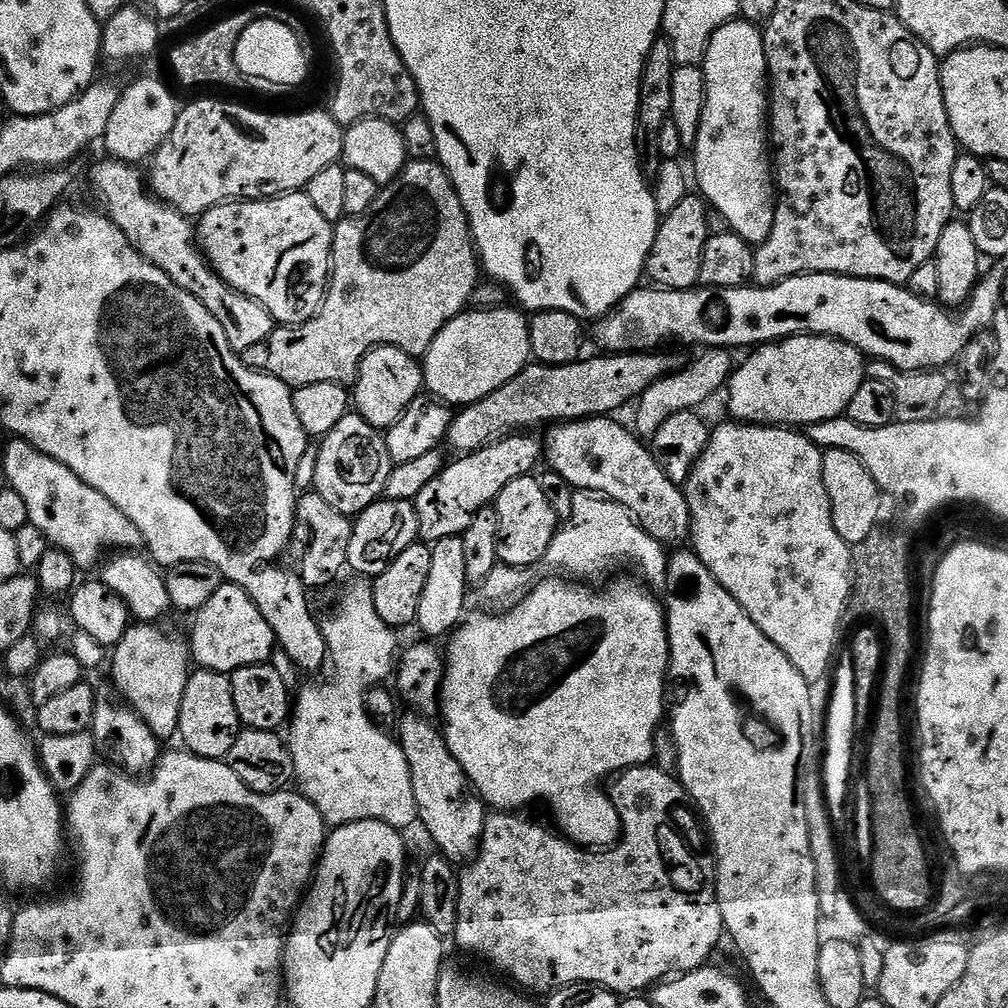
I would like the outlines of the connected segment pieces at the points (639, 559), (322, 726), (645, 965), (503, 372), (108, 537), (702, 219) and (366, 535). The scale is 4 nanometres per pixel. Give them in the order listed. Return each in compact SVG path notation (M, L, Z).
M576 490L572 517L557 527L556 537L550 542L550 550L546 550L542 564L552 571L549 573L576 582L592 582L595 576L614 571L616 564L633 564L649 585L660 586L668 573L668 558L665 545L646 534L627 508L599 494Z
M356 582L360 584L352 584L340 596L340 601L336 604L336 609L329 614L325 620L322 620L324 629L324 641L328 647L330 664L336 667L336 685L332 684L316 684L313 688L299 689L300 697L295 697L294 707L290 712L290 723L286 728L286 743L288 752L292 755L292 770L294 773L295 783L298 785L298 791L301 796L308 799L318 810L318 814L322 814L325 825L332 828L340 828L344 824L350 822L362 822L363 820L381 820L386 822L386 826L397 830L405 830L413 823L417 823L416 803L414 802L414 786L410 782L410 766L406 762L406 754L402 754L399 743L395 739L392 740L383 732L385 730L376 720L371 718L365 708L365 696L369 689L375 688L377 685L383 685L387 676L388 679L393 675L394 665L398 659L398 647L396 648L397 629L391 628L386 622L382 622L382 618L378 618L378 610L374 610L374 598L372 597L372 586L368 582Z
M641 766L625 768L615 777L614 783L616 785L610 788L610 799L620 811L622 825L622 835L615 846L607 850L580 848L572 841L564 839L559 831L551 827L543 828L532 820L523 820L520 817L523 815L513 814L508 810L492 810L485 815L480 843L467 865L469 868L459 873L460 889L456 899L454 941L456 940L462 951L489 960L498 971L505 972L513 980L511 983L517 989L525 993L551 994L557 988L565 988L571 984L596 984L624 998L633 994L644 994L669 978L705 967L711 961L708 959L711 958L712 951L719 946L720 939L725 939L724 919L716 901L716 861L710 855L705 841L704 844L700 841L699 830L692 824L684 825L676 821L676 804L685 803L686 800L685 790L679 779L673 773L663 772L655 766Z
M519 307L480 308L477 312L465 310L453 318L434 338L422 357L424 369L424 388L435 399L449 406L467 406L494 394L506 382L518 378L522 369L527 368L533 359L531 350L529 317Z
M19 438L9 441L4 448L7 487L18 490L26 501L28 522L46 534L51 547L70 554L77 569L95 569L105 554L113 550L136 550L143 545L144 539L138 526L134 526L134 522L130 522L130 518L126 518L126 514L122 514L122 510L118 510L118 506L114 506L106 494L98 494L94 486L86 486L86 482L82 482L74 470L42 454L30 446L30 442Z
M689 194L682 198L682 202L678 202L678 206L674 206L674 210L670 210L670 214L663 217L660 222L660 228L656 232L654 238L654 246L648 255L648 267L646 276L653 285L662 288L673 288L674 290L682 290L683 288L695 288L700 284L700 271L702 270L702 252L706 250L706 242L710 235L710 227L708 228L708 212L710 216L710 208L703 196L699 194Z
M381 498L375 504L355 517L352 533L350 534L350 546L348 547L349 569L357 572L357 577L374 578L406 550L406 546L417 543L420 531L418 530L418 514L416 506L410 500L389 500Z

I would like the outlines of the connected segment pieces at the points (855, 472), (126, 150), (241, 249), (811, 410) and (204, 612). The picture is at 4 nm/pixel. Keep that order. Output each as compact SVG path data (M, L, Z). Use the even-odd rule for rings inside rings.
M829 448L824 452L822 474L826 482L826 494L830 494L830 510L834 518L834 530L838 530L838 538L842 538L855 546L861 544L870 534L877 531L880 520L880 487L874 482L870 470L862 466L862 462L854 454L841 448Z
M148 76L145 80L136 80L129 88L120 93L118 106L114 106L114 114L110 114L110 126L106 126L102 147L114 160L123 160L125 164L139 165L140 160L147 161L156 155L156 151L170 138L170 130L174 130L174 122L178 115L178 103L172 92L160 80Z
M303 191L289 192L286 196L273 196L271 200L242 200L239 202L229 202L219 204L210 210L206 210L204 215L199 217L198 223L194 228L196 239L200 245L201 252L204 253L213 270L222 277L233 288L250 298L254 298L276 319L277 325L291 326L294 324L304 324L307 320L315 318L319 311L320 305L323 304L325 295L328 291L328 282L330 279L330 269L332 267L332 234L334 226L322 214L318 214L318 209L314 207L314 202Z
M791 336L785 340L777 340L775 344L759 345L744 361L739 361L738 367L733 371L727 385L728 408L732 411L731 419L736 422L746 424L767 424L769 426L807 426L814 422L826 422L839 416L845 415L850 406L850 398L862 386L866 379L866 357L863 352L859 352L854 346L850 346L841 340L835 340L833 336Z
M224 582L212 598L195 613L190 635L190 656L201 669L230 674L242 666L267 664L278 647L270 622L262 618L262 610L236 584Z

